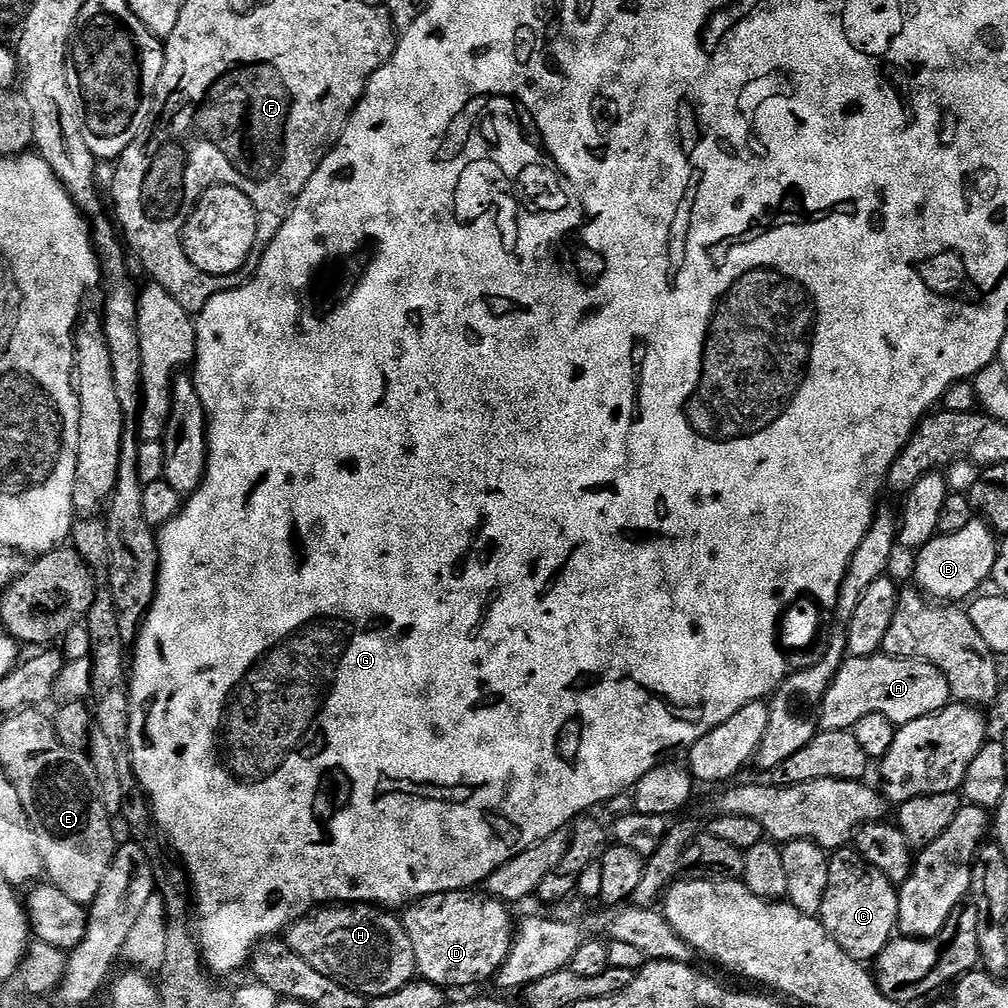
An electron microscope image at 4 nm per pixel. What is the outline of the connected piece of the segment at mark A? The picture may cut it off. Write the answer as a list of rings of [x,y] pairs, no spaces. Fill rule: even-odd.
[[[853,656],[845,659],[826,698],[820,704],[819,727],[825,732],[847,732],[866,714],[886,714],[896,725],[909,724],[948,707],[952,691],[948,679],[923,660],[897,660],[890,656]]]

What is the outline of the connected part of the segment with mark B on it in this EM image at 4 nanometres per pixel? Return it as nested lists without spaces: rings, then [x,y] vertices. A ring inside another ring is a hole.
[[[974,518],[970,526],[958,530],[958,534],[937,535],[915,553],[915,587],[936,602],[964,602],[960,600],[967,596],[975,597],[981,591],[979,588],[991,581],[997,551],[997,533],[993,532],[983,519]]]

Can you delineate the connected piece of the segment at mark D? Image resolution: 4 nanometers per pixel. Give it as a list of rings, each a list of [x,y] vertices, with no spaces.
[[[480,890],[443,892],[442,894],[434,894],[433,896],[424,896],[421,900],[413,900],[411,904],[403,909],[402,919],[406,934],[410,934],[410,943],[414,946],[414,958],[416,959],[417,973],[419,973],[423,979],[428,980],[431,984],[437,984],[438,987],[445,990],[453,990],[452,988],[468,988],[471,984],[482,983],[483,980],[491,981],[506,962],[506,958],[512,949],[512,941],[514,939],[514,920],[512,924],[512,916],[508,912],[511,912],[509,905],[505,904],[504,901],[494,900],[491,896]]]

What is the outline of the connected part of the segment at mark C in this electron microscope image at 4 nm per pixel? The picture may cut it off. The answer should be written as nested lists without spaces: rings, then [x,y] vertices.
[[[845,846],[831,853],[826,894],[822,898],[818,919],[850,958],[872,962],[882,954],[898,928],[899,901],[897,885],[892,884],[882,870],[870,866],[855,847]]]

